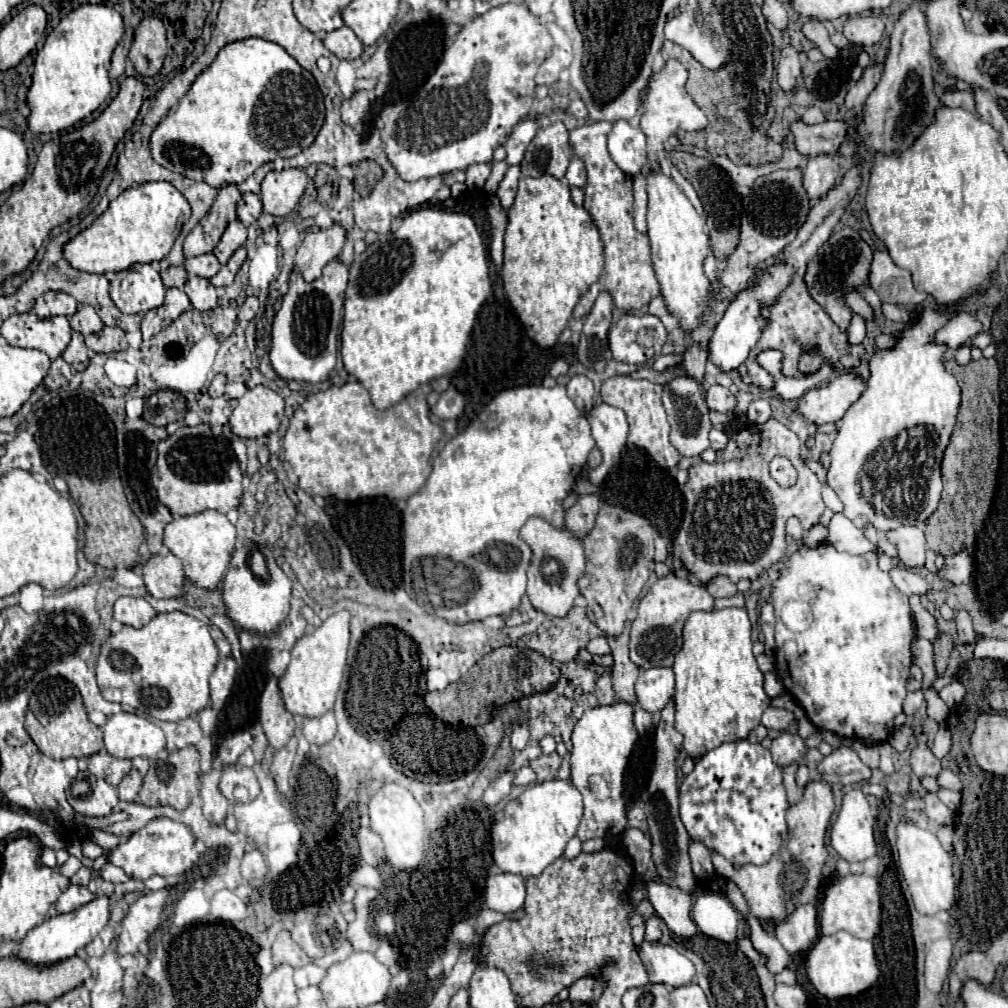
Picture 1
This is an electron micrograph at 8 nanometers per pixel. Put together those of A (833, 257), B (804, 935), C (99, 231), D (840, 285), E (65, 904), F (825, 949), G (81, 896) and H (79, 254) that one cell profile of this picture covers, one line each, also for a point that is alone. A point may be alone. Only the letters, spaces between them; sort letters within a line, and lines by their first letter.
A D
B
C H
E G
F

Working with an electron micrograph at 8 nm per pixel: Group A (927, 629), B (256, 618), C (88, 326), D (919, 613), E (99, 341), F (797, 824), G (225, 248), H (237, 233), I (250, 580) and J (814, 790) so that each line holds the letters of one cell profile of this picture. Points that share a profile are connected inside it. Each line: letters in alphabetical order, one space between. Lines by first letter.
A D
B I
C
E
F J
G H

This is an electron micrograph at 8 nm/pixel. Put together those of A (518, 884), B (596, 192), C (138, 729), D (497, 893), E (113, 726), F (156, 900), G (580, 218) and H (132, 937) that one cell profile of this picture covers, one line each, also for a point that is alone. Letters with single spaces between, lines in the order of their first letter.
A D
B
C E
F H
G

